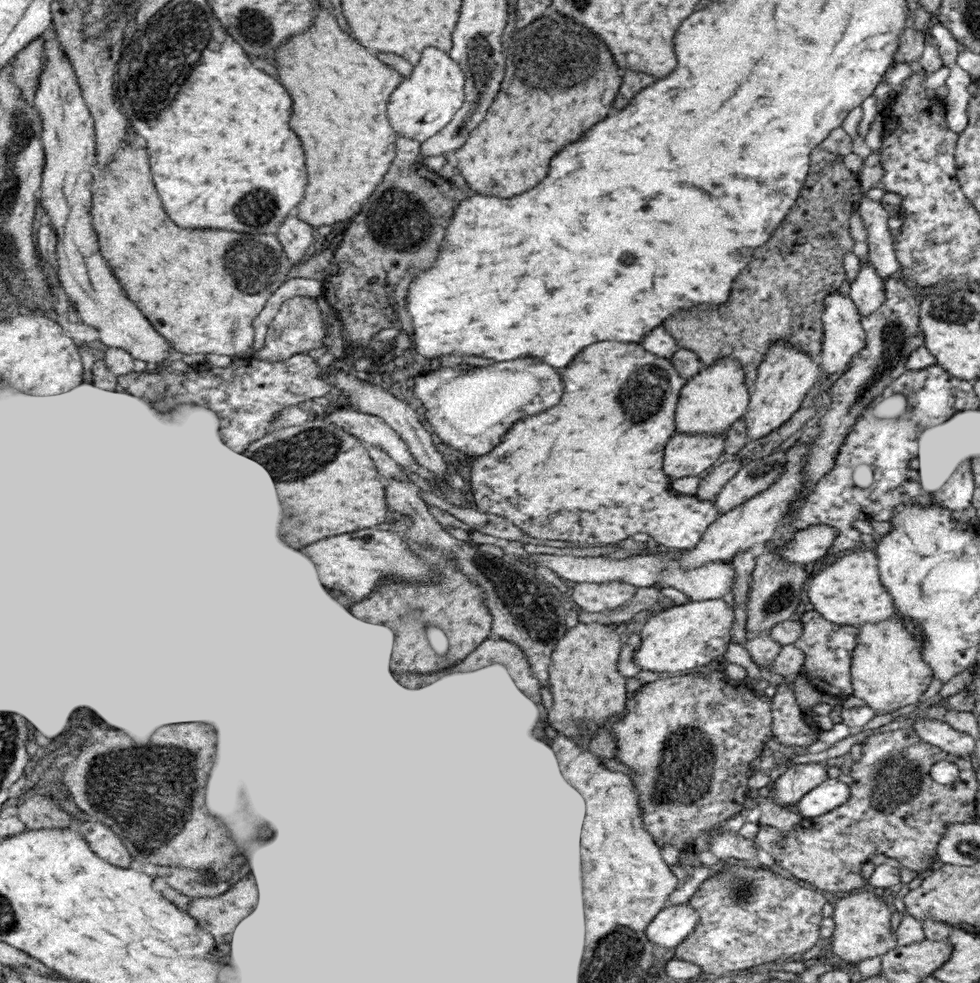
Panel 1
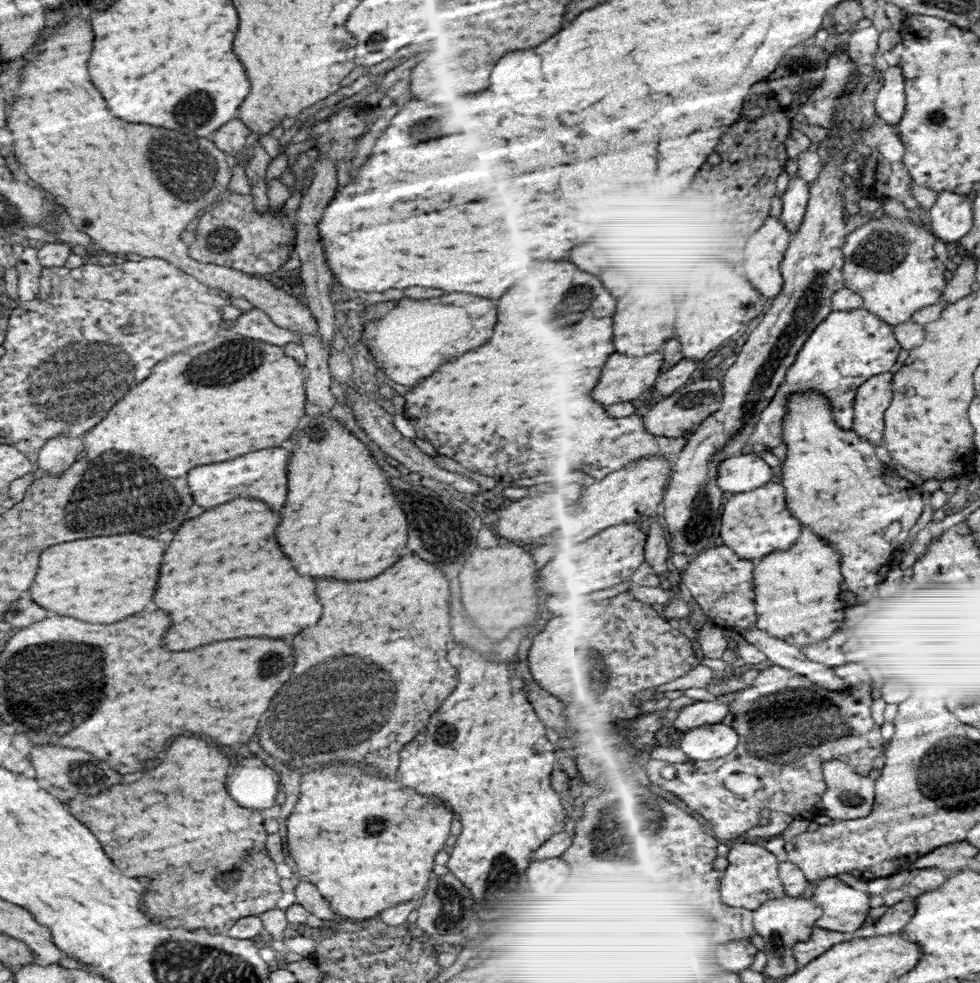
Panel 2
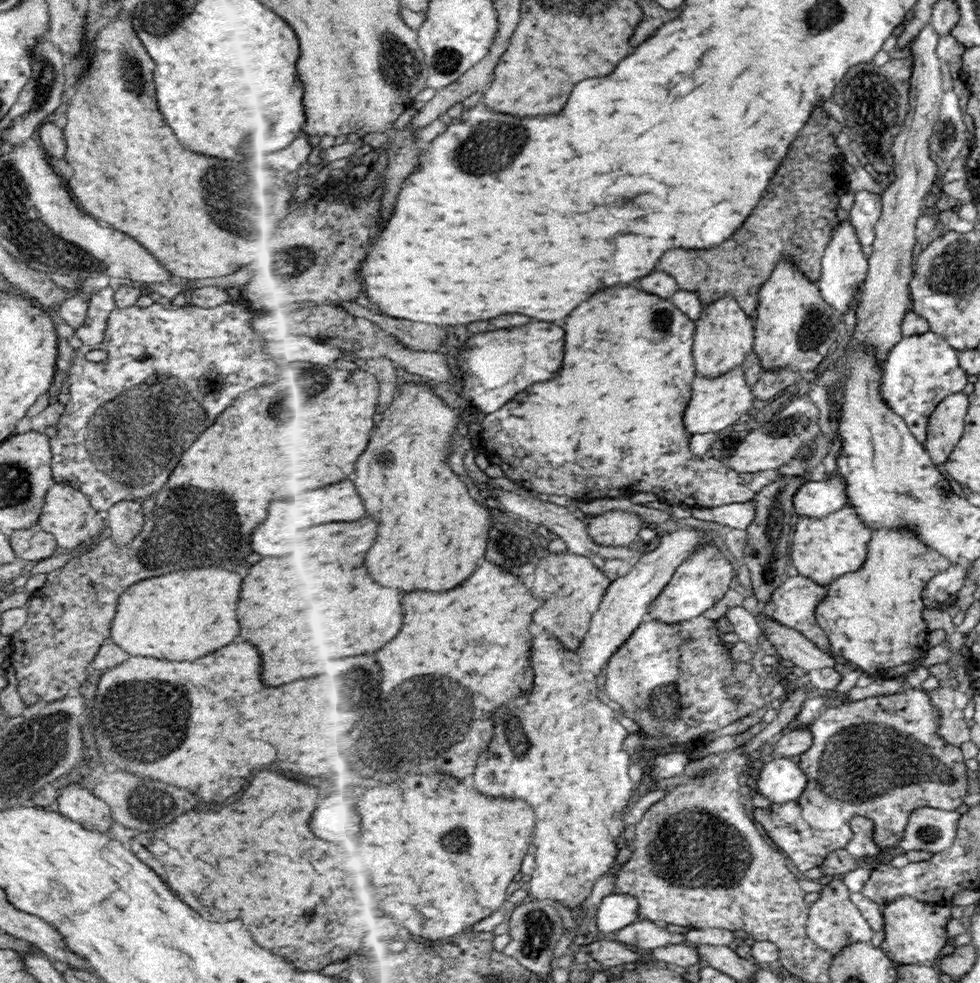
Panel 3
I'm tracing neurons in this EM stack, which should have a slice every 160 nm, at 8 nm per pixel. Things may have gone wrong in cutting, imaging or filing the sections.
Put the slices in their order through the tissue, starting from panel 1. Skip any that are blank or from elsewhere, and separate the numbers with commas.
1, 2, 3

